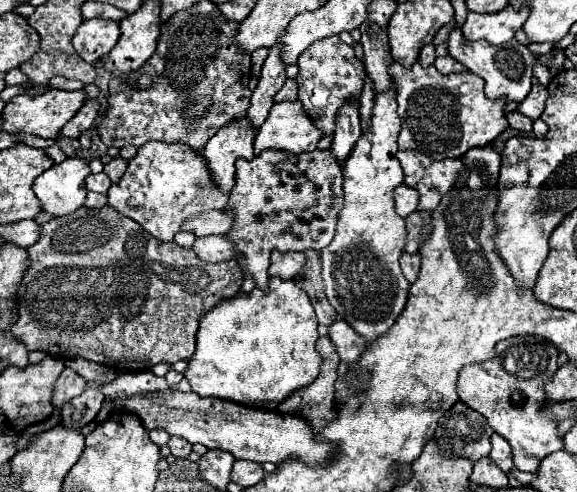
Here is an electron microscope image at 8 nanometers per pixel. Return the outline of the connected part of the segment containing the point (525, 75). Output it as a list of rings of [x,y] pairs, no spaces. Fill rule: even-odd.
[[[457,27],[449,35],[447,49],[449,49],[449,55],[453,59],[463,63],[471,73],[479,75],[485,81],[485,95],[489,99],[505,97],[507,101],[521,103],[529,95],[529,91],[531,91],[531,77],[533,77],[533,55],[531,55],[531,51],[525,45],[517,43],[515,39],[507,41],[501,47],[489,45],[485,41],[465,41],[461,37],[461,33],[459,33],[459,27]]]

